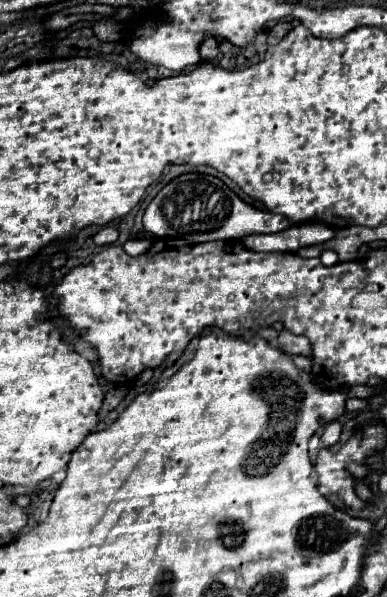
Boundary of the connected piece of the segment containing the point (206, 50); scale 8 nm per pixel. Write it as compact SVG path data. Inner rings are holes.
M204 38L204 42L200 44L200 56L202 60L212 60L218 56L218 42L216 38Z

